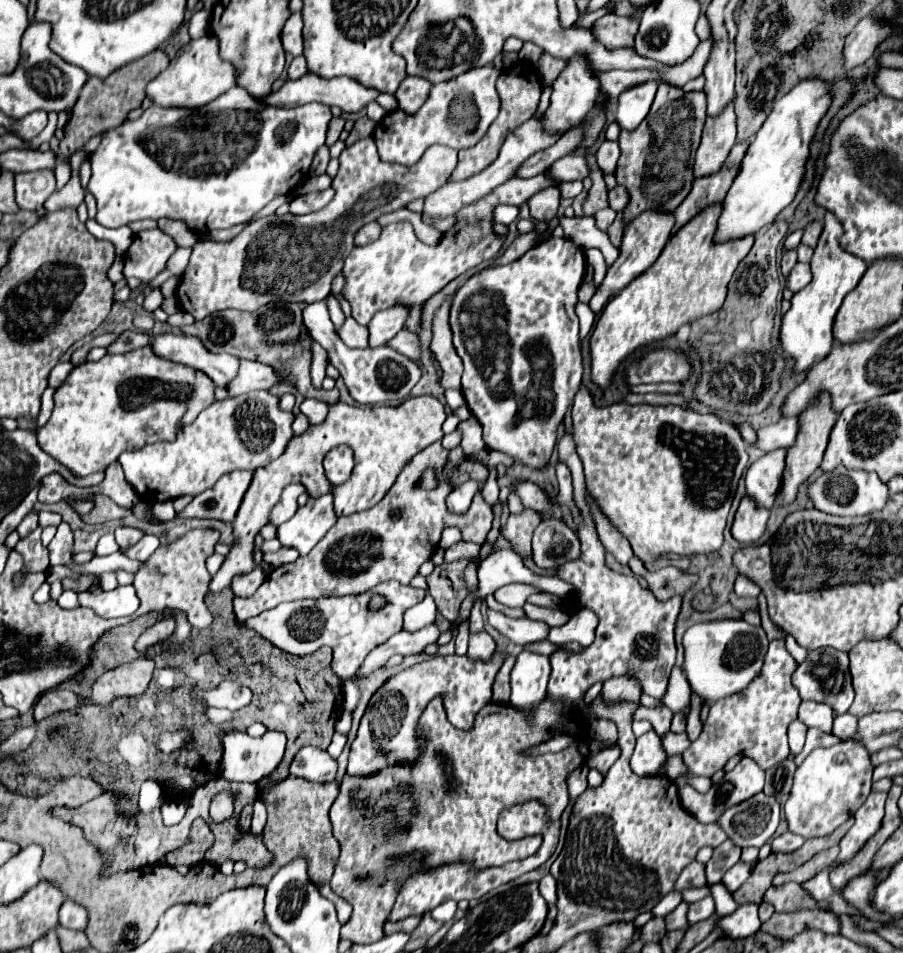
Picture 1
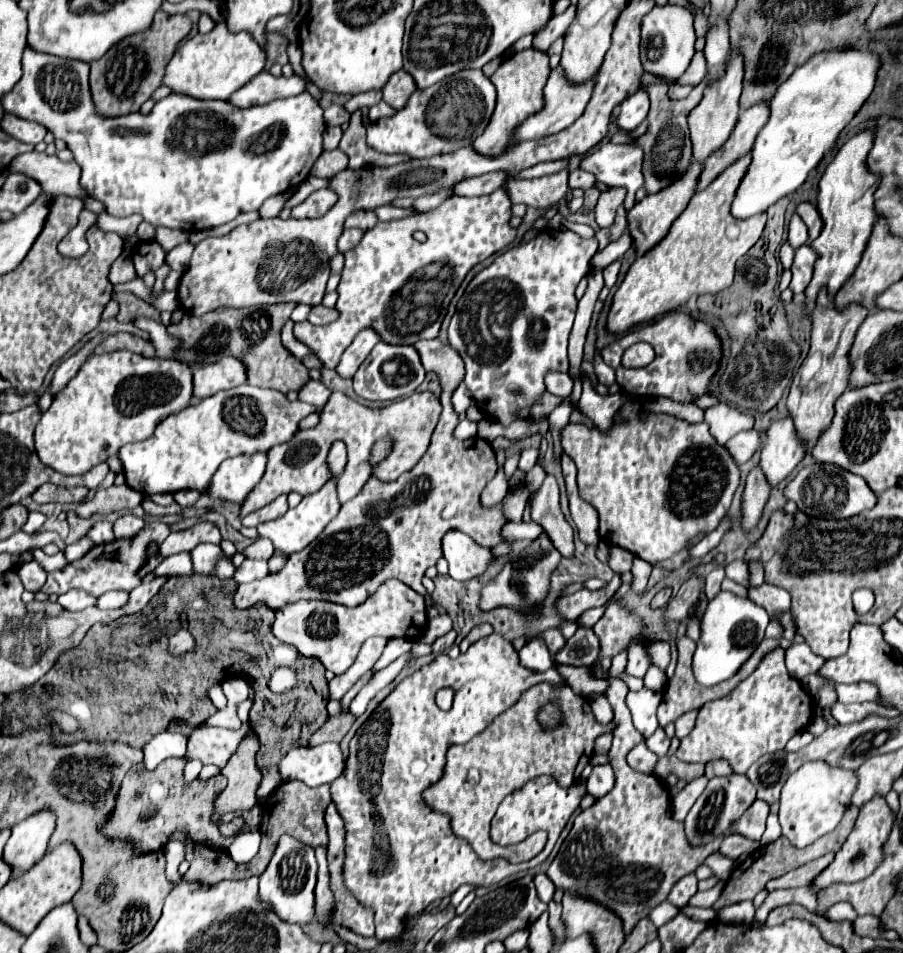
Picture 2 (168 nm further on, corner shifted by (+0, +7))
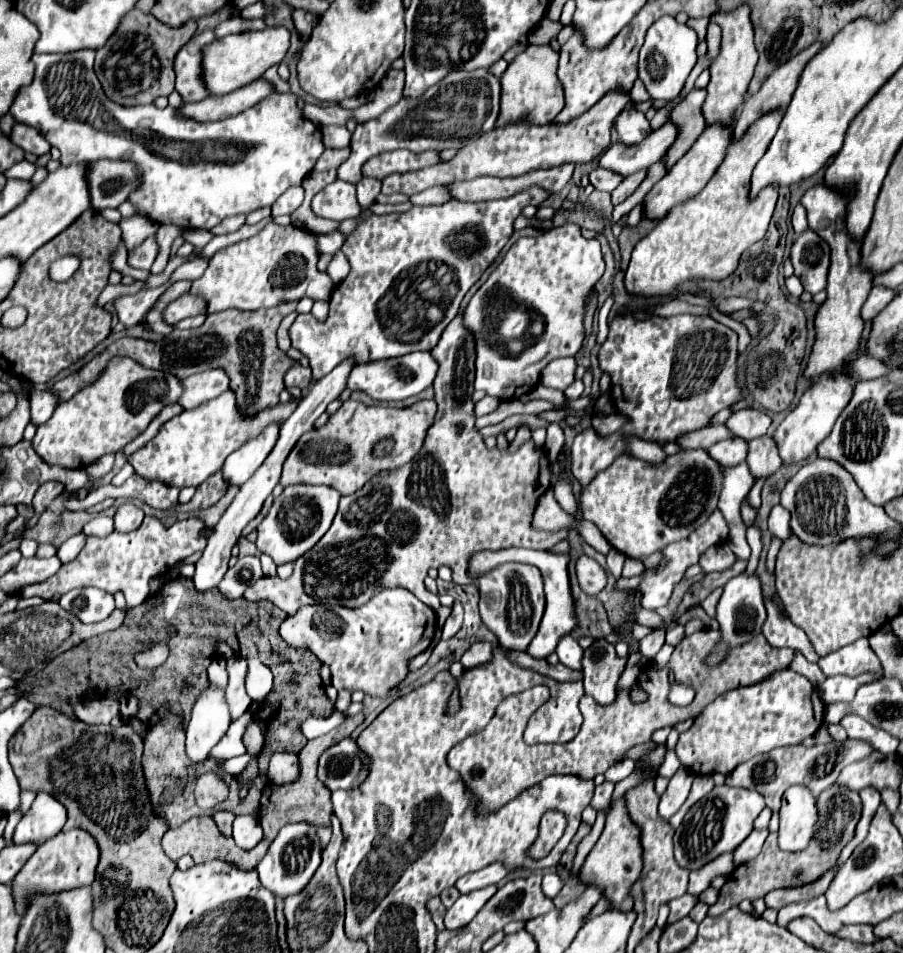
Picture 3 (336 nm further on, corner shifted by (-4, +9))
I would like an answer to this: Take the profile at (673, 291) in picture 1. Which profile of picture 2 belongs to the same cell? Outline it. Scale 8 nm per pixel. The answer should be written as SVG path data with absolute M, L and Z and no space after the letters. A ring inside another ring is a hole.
M744 155L744 159L728 167L728 171L724 171L724 175L720 175L712 187L698 191L690 199L686 211L674 221L670 233L632 263L622 285L614 293L606 319L608 333L626 333L638 323L654 321L678 309L680 305L688 303L692 295L716 295L732 285L736 261L760 239L766 223L766 215L754 215L752 219L740 221L740 235L736 239L726 235L726 227L736 221L730 215L730 205L748 163L750 155Z

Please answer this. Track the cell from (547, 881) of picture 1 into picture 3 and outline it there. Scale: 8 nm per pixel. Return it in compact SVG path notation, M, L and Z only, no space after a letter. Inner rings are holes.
M546 873L544 875L544 881L542 881L542 891L546 897L554 899L562 889L562 879L556 875L556 873Z

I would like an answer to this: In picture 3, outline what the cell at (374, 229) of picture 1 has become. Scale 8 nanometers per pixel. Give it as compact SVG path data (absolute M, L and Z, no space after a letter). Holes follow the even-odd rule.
M338 231L326 233L326 235L318 235L318 237L316 237L318 253L336 253L336 251L340 251L342 241L344 241L344 235L338 233Z

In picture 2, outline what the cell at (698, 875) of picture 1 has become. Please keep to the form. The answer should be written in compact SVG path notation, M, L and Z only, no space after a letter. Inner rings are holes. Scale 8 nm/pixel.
M688 873L688 875L684 875L680 881L676 881L676 885L672 887L672 891L670 891L670 895L668 895L668 901L672 903L672 905L676 905L676 907L684 907L688 901L690 901L690 897L696 893L696 885L698 885L698 879L696 879L696 875L694 873Z

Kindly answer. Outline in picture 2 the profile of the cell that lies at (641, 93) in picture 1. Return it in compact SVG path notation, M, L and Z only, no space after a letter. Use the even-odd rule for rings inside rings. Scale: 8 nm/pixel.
M638 89L636 93L628 95L620 105L618 105L618 115L616 115L616 123L620 129L632 131L636 129L648 115L648 93L644 89Z

